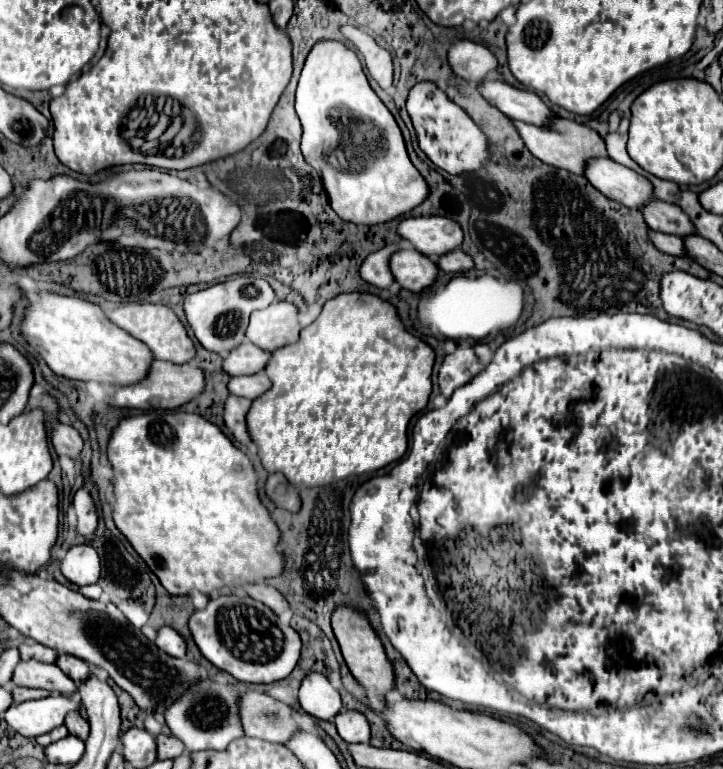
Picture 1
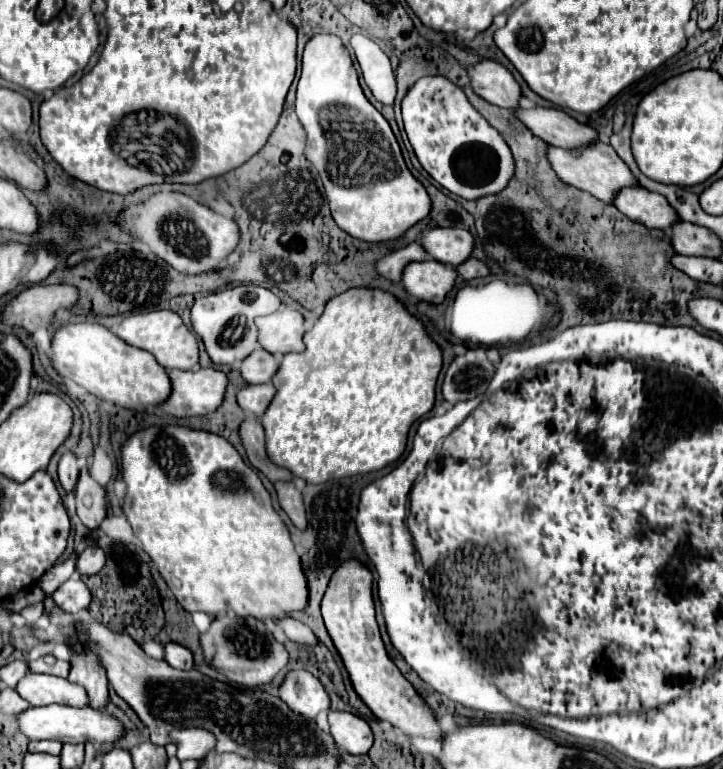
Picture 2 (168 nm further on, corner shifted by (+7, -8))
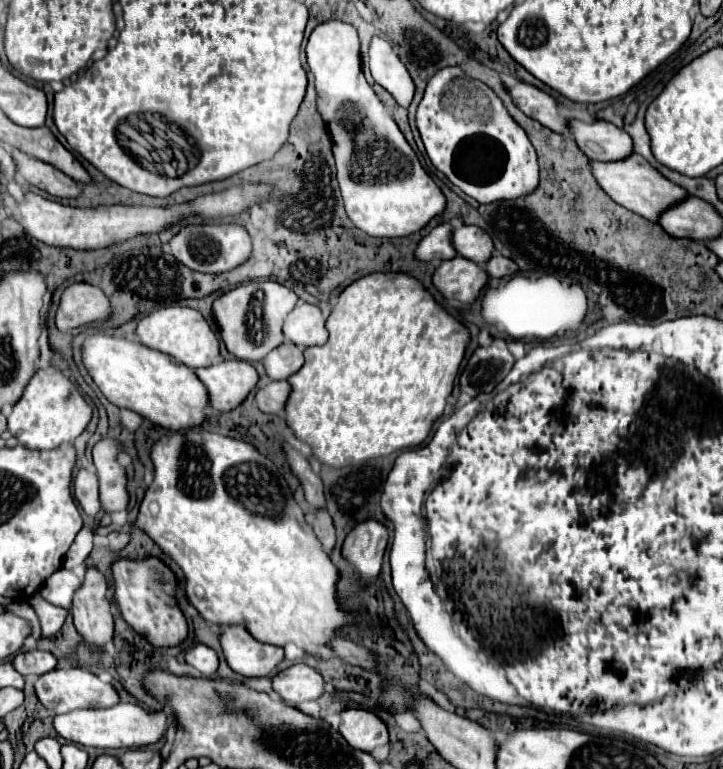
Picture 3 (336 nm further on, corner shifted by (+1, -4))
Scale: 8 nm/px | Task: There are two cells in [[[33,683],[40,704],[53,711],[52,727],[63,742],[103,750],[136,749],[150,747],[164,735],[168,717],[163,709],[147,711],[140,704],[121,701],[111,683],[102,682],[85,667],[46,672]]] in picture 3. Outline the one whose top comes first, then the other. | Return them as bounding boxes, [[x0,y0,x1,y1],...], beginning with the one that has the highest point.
[[34,667,120,715],[52,700,167,750]]

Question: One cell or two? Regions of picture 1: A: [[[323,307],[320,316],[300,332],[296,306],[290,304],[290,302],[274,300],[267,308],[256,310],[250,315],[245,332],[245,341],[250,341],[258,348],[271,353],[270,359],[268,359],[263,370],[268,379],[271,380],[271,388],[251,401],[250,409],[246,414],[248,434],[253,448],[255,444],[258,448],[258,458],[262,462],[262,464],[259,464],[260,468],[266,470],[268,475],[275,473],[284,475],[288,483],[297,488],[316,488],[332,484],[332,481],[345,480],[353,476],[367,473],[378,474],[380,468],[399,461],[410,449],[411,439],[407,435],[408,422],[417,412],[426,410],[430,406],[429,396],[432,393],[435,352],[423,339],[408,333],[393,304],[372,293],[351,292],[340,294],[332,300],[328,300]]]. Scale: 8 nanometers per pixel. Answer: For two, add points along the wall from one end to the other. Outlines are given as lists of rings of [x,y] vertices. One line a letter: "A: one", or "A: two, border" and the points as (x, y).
A: two, border (300, 332), (296, 341), (284, 345), (271, 353)

